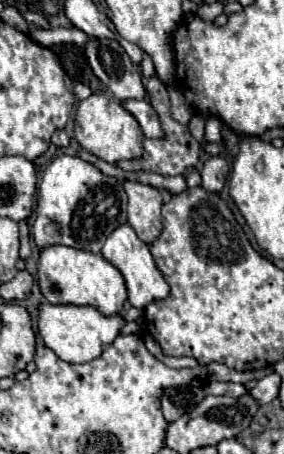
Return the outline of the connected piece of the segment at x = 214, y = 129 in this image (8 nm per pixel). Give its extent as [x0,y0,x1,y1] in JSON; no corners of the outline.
[206,117,222,143]

